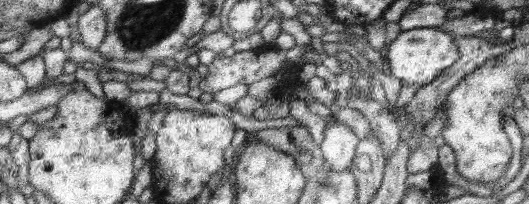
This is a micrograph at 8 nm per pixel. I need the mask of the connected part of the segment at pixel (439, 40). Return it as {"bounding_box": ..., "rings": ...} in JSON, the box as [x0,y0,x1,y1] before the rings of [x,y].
{"bounding_box":[384,28,458,86],"rings":[[[414,28],[401,31],[397,38],[386,45],[387,57],[384,58],[387,73],[396,76],[405,86],[423,86],[449,68],[458,58],[457,44],[451,33],[440,28]]]}

